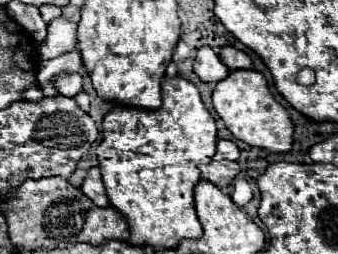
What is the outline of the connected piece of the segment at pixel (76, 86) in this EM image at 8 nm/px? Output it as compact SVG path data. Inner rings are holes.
M60 74L54 78L54 84L60 94L74 98L78 92L82 92L82 76L80 74Z

